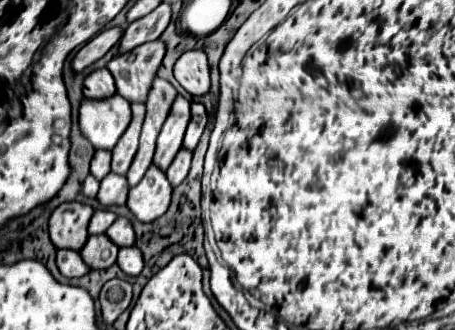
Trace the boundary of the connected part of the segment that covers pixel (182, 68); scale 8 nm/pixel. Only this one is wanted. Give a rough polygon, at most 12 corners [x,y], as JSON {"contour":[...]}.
{"contour":[[202,49],[186,51],[174,65],[190,95],[210,89],[210,65]]}

